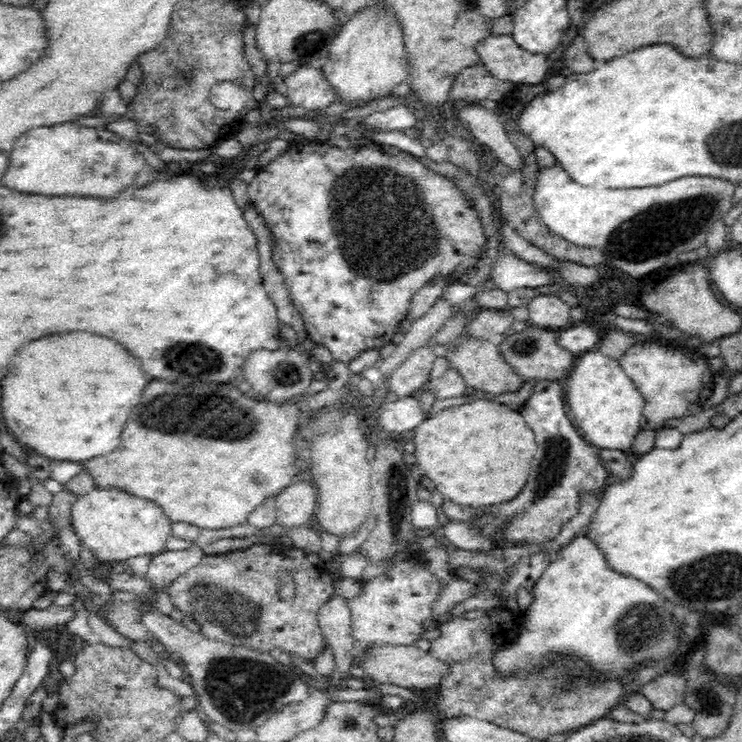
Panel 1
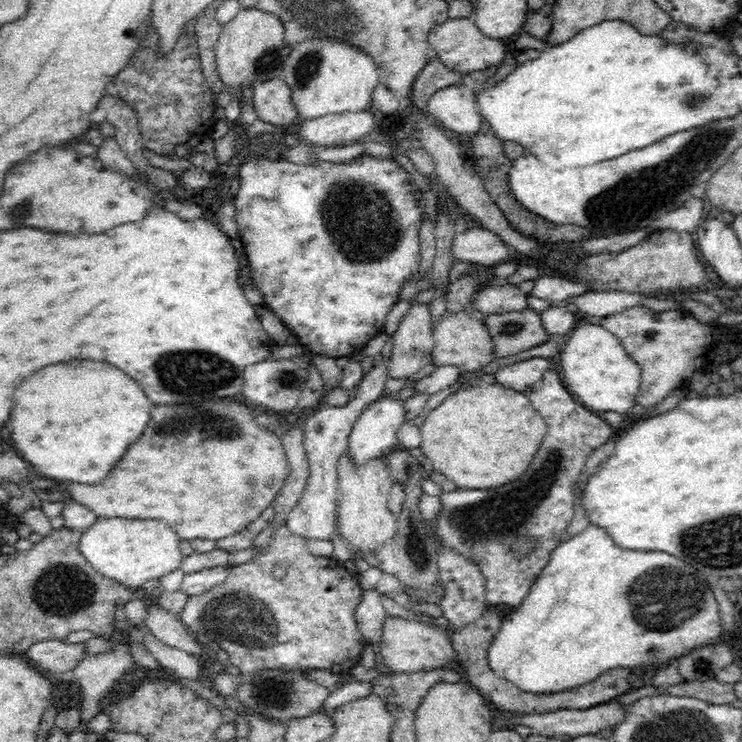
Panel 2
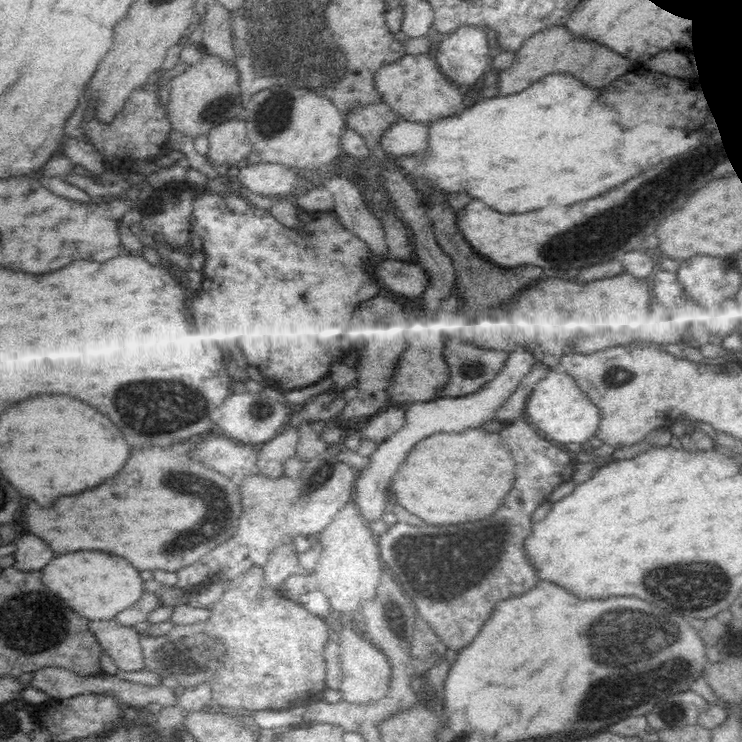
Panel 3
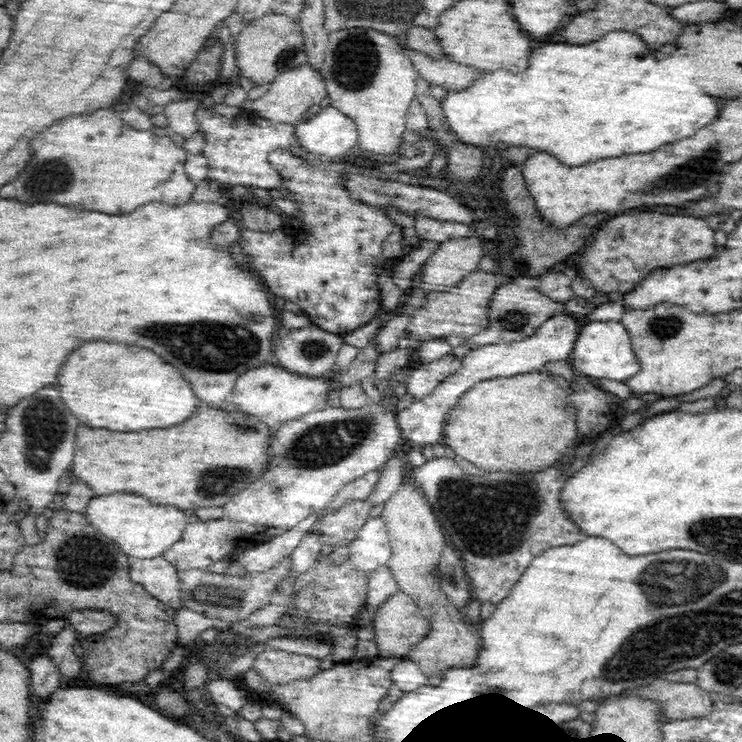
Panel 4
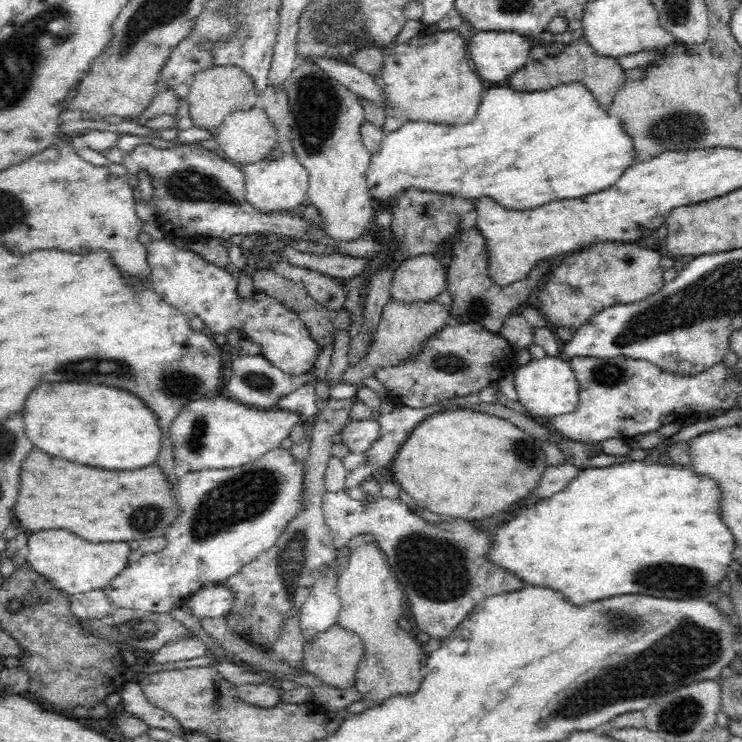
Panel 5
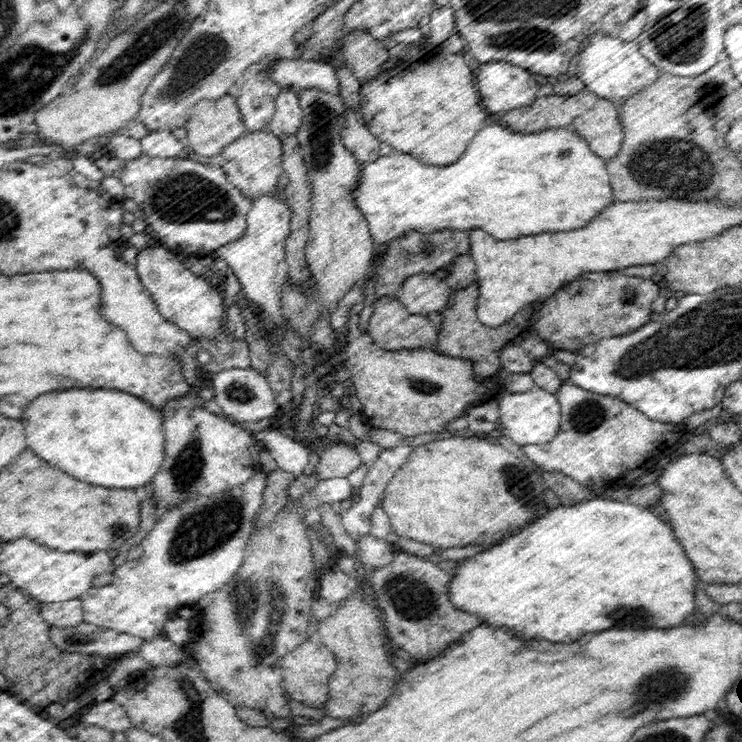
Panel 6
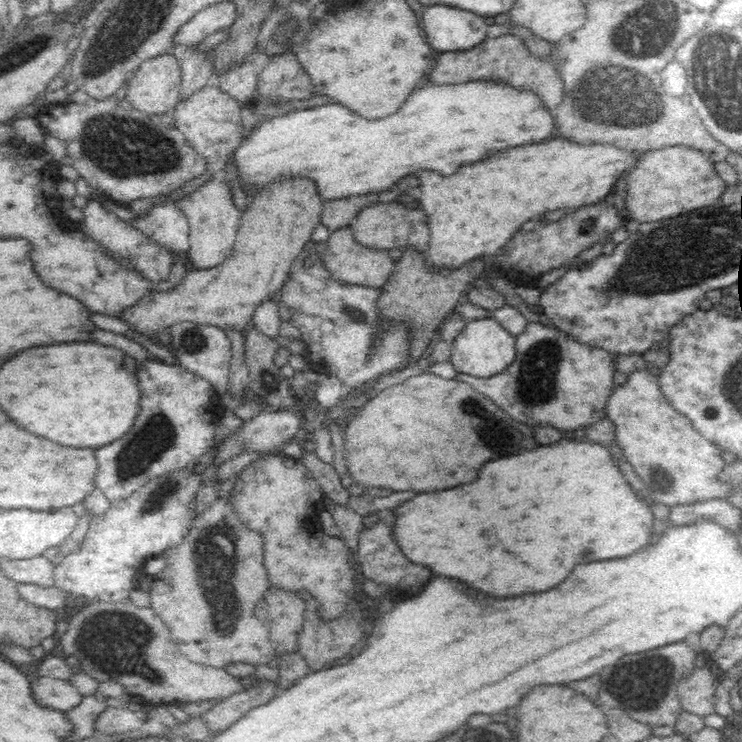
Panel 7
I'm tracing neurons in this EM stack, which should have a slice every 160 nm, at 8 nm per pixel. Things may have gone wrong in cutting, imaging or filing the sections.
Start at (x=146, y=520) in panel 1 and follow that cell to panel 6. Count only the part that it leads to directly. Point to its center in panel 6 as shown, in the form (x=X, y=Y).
(x=49, y=576)

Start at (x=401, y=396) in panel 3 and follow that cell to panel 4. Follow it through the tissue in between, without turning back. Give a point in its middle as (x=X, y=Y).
(x=462, y=311)

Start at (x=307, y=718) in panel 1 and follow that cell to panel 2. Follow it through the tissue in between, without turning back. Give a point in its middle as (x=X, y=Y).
(x=302, y=733)

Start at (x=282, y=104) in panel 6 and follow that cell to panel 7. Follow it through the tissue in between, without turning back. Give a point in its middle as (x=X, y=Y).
(x=241, y=83)

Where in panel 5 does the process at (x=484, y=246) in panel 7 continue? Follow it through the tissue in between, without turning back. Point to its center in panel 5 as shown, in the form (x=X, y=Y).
(x=517, y=241)

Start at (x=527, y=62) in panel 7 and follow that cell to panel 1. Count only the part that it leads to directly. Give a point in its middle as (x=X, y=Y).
(x=672, y=7)

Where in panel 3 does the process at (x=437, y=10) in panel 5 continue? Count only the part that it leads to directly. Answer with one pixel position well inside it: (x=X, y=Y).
(x=417, y=20)

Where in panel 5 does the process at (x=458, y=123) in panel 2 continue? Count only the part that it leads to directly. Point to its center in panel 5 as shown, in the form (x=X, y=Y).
(x=359, y=83)

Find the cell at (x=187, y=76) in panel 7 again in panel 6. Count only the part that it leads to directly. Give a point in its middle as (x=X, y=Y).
(x=257, y=96)

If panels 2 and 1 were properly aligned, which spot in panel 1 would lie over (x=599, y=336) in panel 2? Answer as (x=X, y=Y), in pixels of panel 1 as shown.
(x=598, y=365)

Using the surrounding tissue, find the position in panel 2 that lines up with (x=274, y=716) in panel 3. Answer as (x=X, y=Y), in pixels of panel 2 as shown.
(x=306, y=683)

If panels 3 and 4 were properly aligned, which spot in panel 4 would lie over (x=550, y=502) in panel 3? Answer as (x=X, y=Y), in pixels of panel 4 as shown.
(x=606, y=448)

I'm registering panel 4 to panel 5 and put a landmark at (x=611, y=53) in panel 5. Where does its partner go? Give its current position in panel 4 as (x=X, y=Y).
(x=651, y=12)

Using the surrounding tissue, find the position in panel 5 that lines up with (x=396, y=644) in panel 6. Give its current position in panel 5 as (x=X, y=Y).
(x=414, y=620)

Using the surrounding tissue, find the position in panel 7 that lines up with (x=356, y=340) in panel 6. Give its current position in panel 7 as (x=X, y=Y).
(x=315, y=284)

